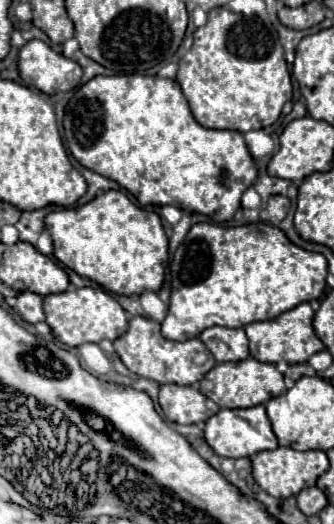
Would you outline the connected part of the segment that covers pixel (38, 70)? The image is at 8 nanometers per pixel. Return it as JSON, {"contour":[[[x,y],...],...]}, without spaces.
{"contour":[[[30,40],[26,46],[20,48],[18,70],[20,70],[22,82],[28,88],[38,88],[38,90],[42,90],[44,94],[50,94],[50,96],[56,94],[56,92],[74,90],[80,84],[80,80],[82,80],[82,68],[74,60],[70,60],[70,58],[54,52],[42,40]]]}

